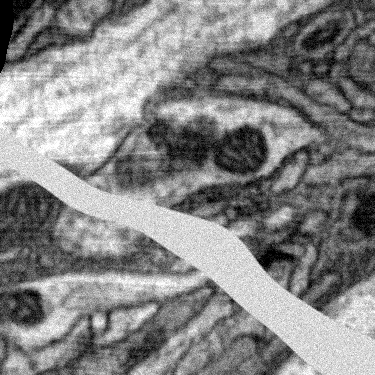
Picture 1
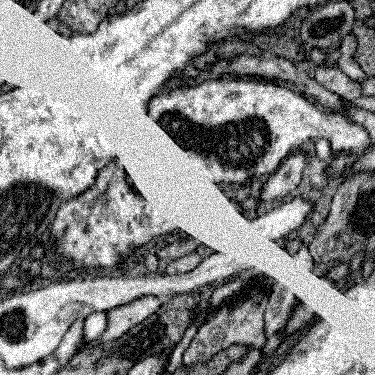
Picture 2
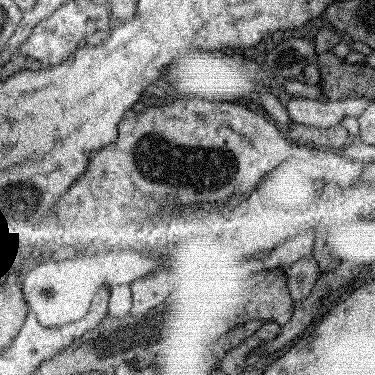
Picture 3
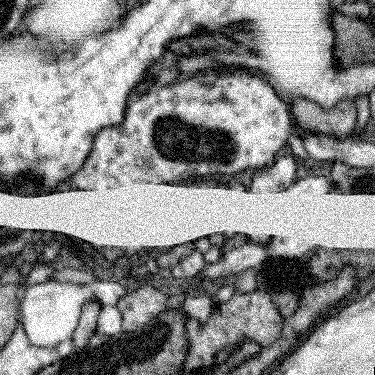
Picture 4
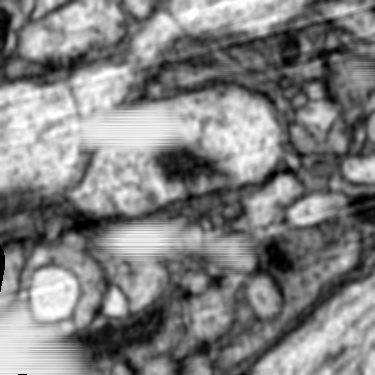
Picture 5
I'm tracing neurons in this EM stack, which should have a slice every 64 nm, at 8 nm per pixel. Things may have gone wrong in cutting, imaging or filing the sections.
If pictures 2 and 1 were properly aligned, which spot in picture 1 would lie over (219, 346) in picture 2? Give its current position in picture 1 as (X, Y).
(226, 338)

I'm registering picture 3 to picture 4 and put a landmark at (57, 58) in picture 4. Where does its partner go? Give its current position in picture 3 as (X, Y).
(45, 81)

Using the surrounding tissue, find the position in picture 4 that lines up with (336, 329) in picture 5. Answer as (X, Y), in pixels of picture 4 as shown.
(334, 344)

